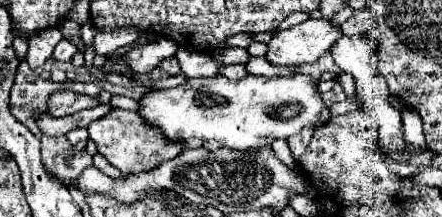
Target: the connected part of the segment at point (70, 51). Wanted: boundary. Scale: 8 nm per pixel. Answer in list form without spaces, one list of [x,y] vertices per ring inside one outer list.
[[[62,39],[56,49],[54,49],[54,59],[60,59],[60,61],[70,61],[70,57],[76,53],[76,45],[70,43],[68,39]]]

